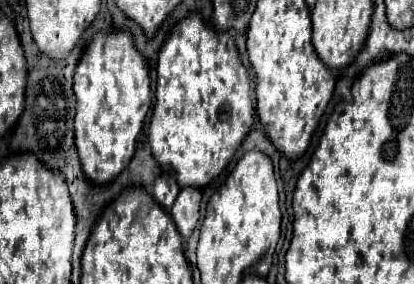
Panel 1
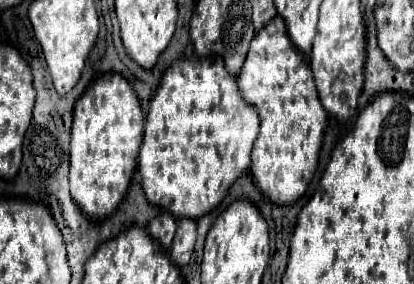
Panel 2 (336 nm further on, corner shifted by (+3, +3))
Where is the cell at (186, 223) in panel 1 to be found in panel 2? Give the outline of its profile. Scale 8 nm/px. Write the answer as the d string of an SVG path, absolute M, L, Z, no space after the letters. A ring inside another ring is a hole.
M183 218L177 222L175 240L173 240L173 246L169 250L171 260L177 266L189 264L191 254L193 254L193 246L195 246L195 222L189 218Z

